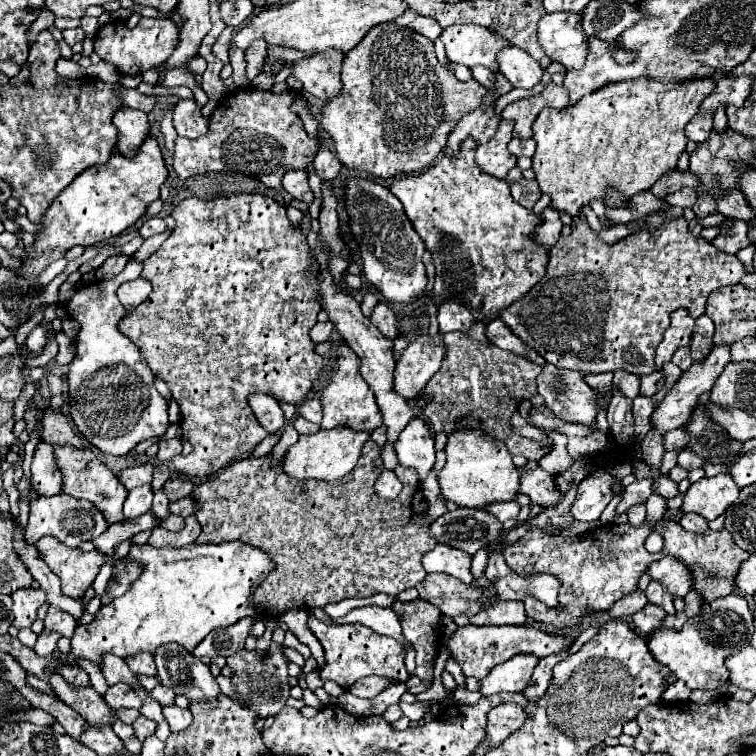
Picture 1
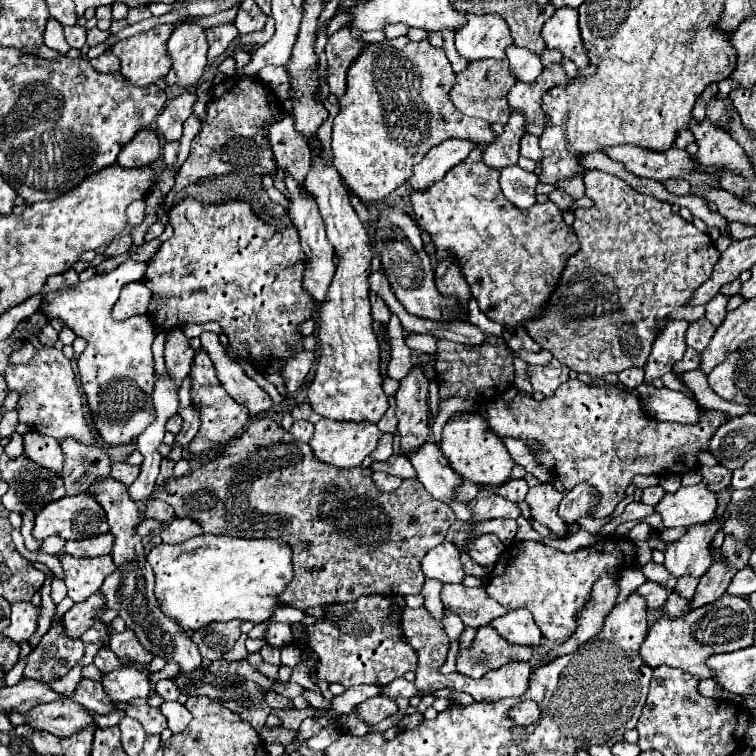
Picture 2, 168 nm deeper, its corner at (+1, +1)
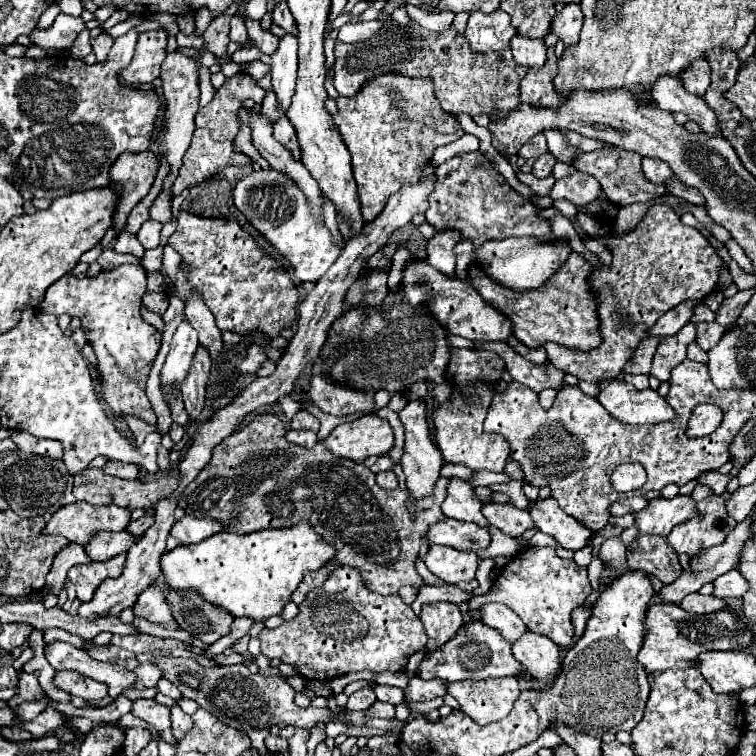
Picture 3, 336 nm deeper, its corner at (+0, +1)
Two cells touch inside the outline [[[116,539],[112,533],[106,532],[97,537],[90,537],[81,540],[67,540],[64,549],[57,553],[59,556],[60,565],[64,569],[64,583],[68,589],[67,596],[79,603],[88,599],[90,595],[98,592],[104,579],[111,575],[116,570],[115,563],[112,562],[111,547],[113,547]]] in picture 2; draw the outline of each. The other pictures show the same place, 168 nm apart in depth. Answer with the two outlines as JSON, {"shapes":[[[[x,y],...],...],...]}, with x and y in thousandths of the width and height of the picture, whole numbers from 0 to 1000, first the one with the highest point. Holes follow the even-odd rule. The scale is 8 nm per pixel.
{"shapes":[[[[146,704],[115,713],[89,714],[85,726],[75,731],[75,735],[91,733],[107,738],[120,738],[122,735],[144,734],[151,717],[153,717],[153,713],[149,712]]],[[[85,733],[78,735],[85,753],[85,771],[90,779],[89,788],[104,798],[130,783],[138,766],[153,754],[147,733],[120,738],[107,738]]]]}

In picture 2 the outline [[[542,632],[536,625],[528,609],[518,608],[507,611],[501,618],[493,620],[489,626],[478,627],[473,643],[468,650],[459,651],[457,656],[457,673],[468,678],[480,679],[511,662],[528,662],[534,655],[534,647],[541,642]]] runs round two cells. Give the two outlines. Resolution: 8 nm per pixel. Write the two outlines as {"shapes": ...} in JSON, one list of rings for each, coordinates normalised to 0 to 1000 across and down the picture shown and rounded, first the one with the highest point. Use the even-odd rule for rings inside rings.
{"shapes":[[[[694,804],[671,808],[663,817],[652,820],[647,828],[656,832],[673,851],[681,851],[685,854],[706,857],[713,853],[718,843],[704,812]]],[[[638,828],[632,829],[622,858],[607,861],[604,890],[635,898],[669,877],[698,876],[705,866],[706,858],[701,854],[673,851],[656,832]]]]}

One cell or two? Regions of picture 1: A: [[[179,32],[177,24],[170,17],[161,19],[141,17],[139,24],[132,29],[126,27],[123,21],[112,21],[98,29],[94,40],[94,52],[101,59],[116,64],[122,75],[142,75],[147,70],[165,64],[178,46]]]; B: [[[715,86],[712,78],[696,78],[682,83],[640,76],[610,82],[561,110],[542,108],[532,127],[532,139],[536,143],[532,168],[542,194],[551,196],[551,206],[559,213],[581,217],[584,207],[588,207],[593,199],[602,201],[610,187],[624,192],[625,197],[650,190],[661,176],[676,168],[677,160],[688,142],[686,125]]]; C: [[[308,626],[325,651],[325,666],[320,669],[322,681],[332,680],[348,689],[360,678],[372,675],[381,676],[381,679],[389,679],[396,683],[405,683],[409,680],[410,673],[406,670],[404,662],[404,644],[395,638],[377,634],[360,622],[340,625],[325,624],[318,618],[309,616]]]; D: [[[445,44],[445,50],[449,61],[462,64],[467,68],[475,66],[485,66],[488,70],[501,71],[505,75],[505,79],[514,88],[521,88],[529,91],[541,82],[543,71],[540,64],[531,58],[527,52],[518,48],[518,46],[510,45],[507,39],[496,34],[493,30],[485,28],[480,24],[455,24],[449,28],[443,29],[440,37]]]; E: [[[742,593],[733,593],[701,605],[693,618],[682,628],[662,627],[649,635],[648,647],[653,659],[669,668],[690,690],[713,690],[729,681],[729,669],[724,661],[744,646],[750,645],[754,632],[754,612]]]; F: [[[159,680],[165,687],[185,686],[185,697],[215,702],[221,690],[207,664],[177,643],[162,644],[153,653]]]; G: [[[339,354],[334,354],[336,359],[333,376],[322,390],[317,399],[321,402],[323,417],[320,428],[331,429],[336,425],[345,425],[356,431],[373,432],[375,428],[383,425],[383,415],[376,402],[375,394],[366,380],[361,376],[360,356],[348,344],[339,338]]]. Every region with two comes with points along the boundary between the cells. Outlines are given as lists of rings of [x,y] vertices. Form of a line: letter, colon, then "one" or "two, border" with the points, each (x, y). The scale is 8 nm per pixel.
A: one
B: one
C: one
D: two, border (509, 45), (503, 47), (497, 53), (498, 69)
E: one
F: one
G: one

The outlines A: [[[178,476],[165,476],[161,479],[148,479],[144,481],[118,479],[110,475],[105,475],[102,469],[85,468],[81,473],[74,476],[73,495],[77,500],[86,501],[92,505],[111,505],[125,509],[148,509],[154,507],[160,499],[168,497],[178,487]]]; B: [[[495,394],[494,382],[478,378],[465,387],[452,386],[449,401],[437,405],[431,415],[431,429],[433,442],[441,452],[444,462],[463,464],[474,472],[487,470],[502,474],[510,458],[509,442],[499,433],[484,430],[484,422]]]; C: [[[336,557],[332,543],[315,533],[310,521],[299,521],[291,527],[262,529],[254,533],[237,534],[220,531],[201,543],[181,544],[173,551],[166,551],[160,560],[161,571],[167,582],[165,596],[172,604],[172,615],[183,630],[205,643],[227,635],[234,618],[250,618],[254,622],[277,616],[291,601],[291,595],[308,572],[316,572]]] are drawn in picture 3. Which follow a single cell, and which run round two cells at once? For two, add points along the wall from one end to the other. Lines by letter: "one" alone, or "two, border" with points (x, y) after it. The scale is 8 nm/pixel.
A: one
B: one
C: two, border (168, 588), (194, 589), (203, 599), (220, 606), (234, 617)

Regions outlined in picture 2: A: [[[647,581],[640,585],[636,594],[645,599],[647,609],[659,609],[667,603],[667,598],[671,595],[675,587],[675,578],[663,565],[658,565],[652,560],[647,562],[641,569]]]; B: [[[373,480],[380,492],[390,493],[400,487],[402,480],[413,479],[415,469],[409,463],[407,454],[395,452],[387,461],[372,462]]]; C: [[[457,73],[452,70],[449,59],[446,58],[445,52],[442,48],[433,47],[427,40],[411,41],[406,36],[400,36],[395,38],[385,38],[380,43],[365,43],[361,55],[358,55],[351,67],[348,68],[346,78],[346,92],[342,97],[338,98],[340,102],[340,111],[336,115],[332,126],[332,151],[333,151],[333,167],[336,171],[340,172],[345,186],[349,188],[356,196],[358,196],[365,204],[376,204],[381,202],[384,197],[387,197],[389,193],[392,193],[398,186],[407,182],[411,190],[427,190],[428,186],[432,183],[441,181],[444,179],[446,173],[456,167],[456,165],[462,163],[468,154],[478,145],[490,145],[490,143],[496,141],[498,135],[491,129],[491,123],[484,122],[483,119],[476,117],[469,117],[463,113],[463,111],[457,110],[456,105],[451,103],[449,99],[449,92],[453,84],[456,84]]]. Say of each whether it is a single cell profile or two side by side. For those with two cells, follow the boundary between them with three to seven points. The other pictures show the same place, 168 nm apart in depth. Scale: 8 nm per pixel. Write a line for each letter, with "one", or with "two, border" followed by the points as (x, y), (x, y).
A: two, border (647, 581), (655, 581), (671, 591)
B: two, border (373, 472), (375, 470), (382, 470), (399, 476), (402, 479)
C: two, border (475, 144), (469, 138), (446, 138), (436, 144), (413, 167), (407, 181)

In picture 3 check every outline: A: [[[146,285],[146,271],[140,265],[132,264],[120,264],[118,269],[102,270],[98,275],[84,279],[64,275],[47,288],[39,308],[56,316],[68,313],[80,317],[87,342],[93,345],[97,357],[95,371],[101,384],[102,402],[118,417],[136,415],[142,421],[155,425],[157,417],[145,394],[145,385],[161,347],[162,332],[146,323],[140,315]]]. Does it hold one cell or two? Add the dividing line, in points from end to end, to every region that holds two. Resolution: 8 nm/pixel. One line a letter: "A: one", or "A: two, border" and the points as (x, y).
A: one

